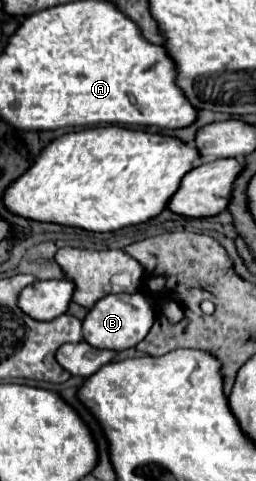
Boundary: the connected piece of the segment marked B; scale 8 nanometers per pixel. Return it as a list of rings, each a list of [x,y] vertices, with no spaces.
[[[119,293],[119,295],[105,295],[85,317],[83,321],[83,335],[85,341],[97,349],[115,349],[123,351],[135,347],[151,329],[153,325],[153,305],[151,299],[143,293]]]

